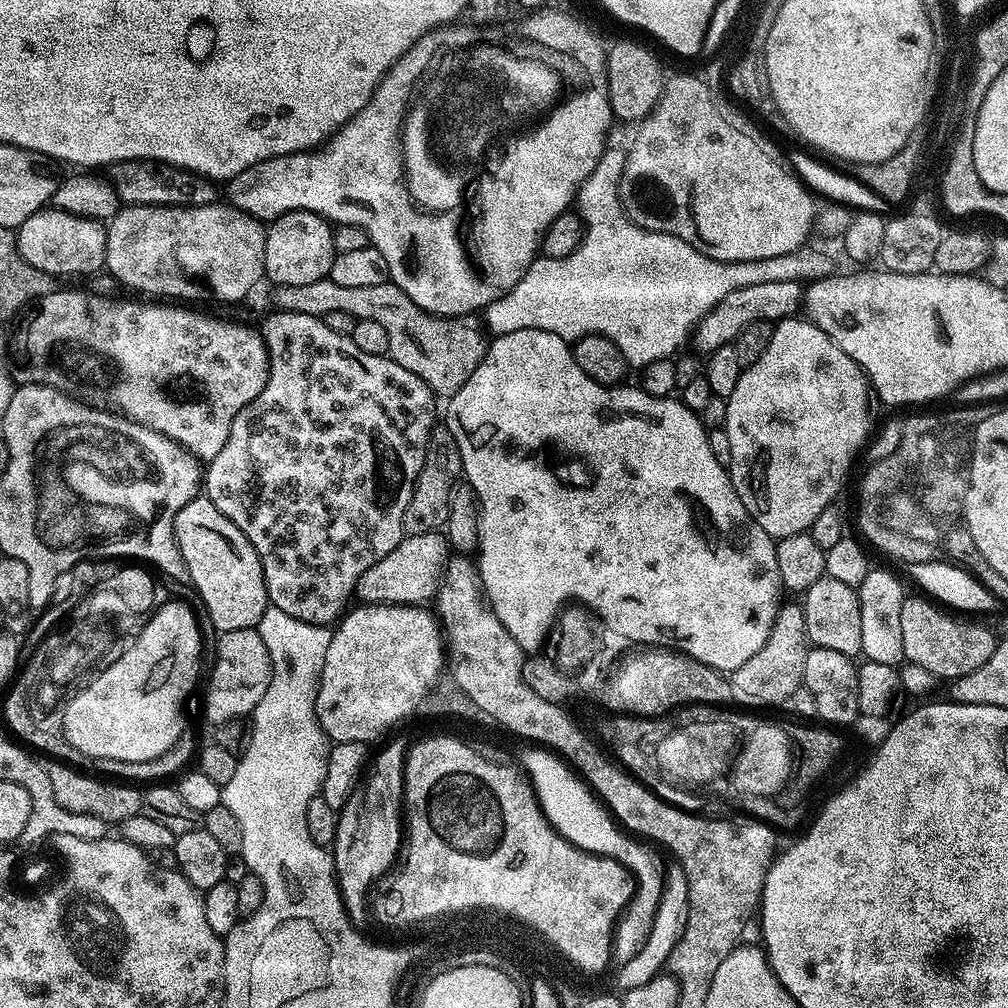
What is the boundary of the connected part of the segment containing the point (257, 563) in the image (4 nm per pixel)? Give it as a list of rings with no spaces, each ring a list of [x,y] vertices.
[[[204,494],[196,495],[178,510],[174,534],[178,550],[186,562],[191,587],[196,587],[213,629],[222,633],[256,628],[270,605],[262,562],[250,538],[246,538],[246,534],[242,534],[242,530],[238,530],[238,526],[234,526],[234,522],[230,522],[230,518],[226,518],[226,514],[222,514],[222,510],[218,510],[218,506]]]

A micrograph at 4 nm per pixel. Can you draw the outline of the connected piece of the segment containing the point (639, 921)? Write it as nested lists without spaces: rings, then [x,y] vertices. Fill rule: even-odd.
[[[540,746],[529,748],[532,749],[525,754],[522,768],[532,785],[532,789],[536,791],[536,797],[540,799],[540,808],[546,814],[548,821],[570,843],[578,845],[585,852],[595,852],[597,856],[608,856],[612,860],[618,861],[638,881],[638,890],[633,891],[632,894],[634,903],[631,904],[630,920],[626,930],[621,930],[618,934],[620,937],[620,958],[615,963],[621,966],[624,964],[624,952],[628,952],[628,948],[624,948],[624,944],[629,944],[632,947],[632,952],[638,954],[636,944],[640,944],[640,940],[644,940],[644,932],[650,932],[648,920],[653,922],[652,908],[655,910],[658,908],[659,898],[661,898],[663,890],[664,873],[661,861],[656,861],[643,848],[645,845],[639,839],[621,831],[607,807],[597,799],[592,789],[571,767],[564,772],[568,764],[557,753],[545,750]]]

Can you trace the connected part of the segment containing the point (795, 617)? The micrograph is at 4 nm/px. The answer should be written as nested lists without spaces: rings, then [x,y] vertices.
[[[781,603],[780,609],[776,611],[774,626],[770,626],[770,634],[766,642],[762,642],[758,654],[753,654],[748,662],[742,662],[742,666],[738,666],[738,670],[730,674],[732,700],[745,704],[748,708],[776,708],[779,704],[787,705],[794,690],[804,683],[809,647],[803,603]]]

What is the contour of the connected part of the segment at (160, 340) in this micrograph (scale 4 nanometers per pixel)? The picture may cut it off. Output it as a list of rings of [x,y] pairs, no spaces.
[[[57,290],[40,296],[31,305],[30,311],[23,317],[24,325],[16,332],[16,337],[10,340],[10,375],[17,385],[21,384],[45,384],[51,388],[57,388],[67,396],[88,404],[91,408],[103,408],[105,412],[115,412],[117,416],[124,416],[128,420],[138,422],[158,434],[179,444],[189,455],[197,461],[207,462],[226,446],[226,438],[230,438],[230,426],[234,418],[262,390],[268,381],[268,351],[264,345],[264,339],[260,337],[255,327],[247,328],[244,324],[230,324],[226,320],[215,320],[212,316],[202,316],[198,312],[190,312],[184,308],[170,308],[160,306],[158,302],[144,302],[148,304],[134,304],[130,300],[111,300],[111,295],[95,294],[89,292],[63,292]]]

